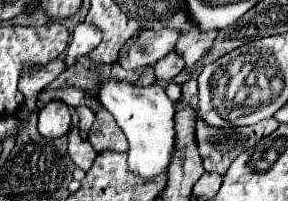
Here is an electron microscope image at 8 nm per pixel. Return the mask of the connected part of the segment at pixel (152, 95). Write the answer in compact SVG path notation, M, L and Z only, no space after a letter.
M99 77L101 85L97 95L103 107L115 117L115 123L121 127L129 141L129 171L141 179L153 179L157 175L165 175L173 161L175 153L175 121L173 121L173 101L167 97L159 83L149 87L135 87L117 79Z

